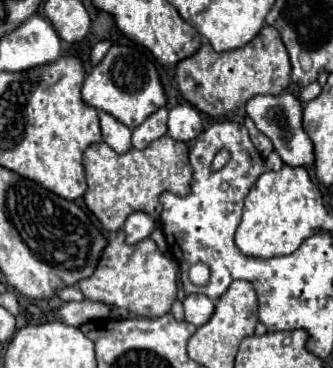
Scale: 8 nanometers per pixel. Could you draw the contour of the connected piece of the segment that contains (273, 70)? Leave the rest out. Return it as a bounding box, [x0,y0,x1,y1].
[175,25,291,117]

